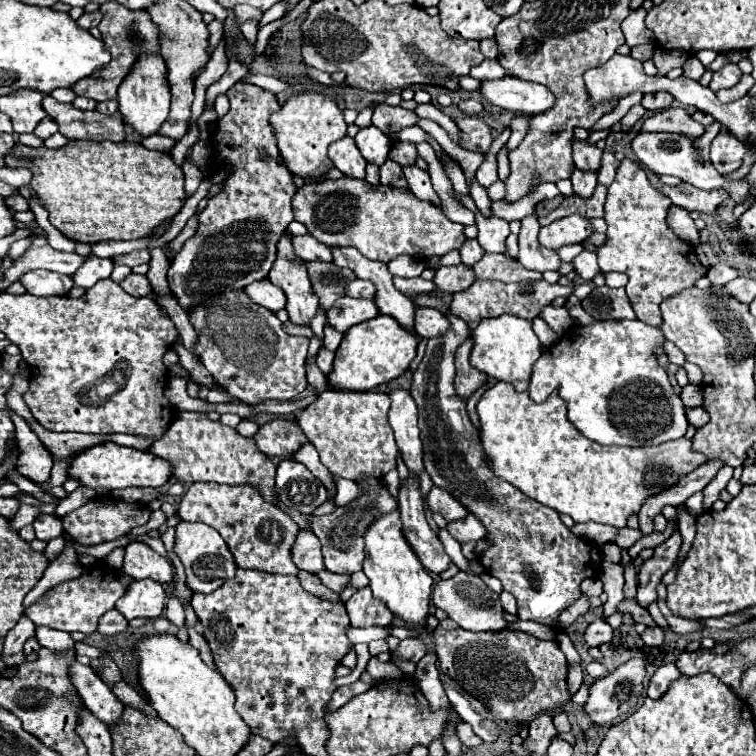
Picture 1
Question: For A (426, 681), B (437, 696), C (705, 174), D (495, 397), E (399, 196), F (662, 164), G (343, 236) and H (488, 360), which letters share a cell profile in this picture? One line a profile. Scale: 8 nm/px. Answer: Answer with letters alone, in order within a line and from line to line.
A B
C F
D
E G
H

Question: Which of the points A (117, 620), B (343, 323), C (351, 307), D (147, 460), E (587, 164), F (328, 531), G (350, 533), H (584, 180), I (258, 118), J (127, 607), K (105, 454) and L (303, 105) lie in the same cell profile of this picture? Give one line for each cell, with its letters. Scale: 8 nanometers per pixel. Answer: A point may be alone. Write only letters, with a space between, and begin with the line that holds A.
A
B C
D K
E
F G
H
I
J
L

